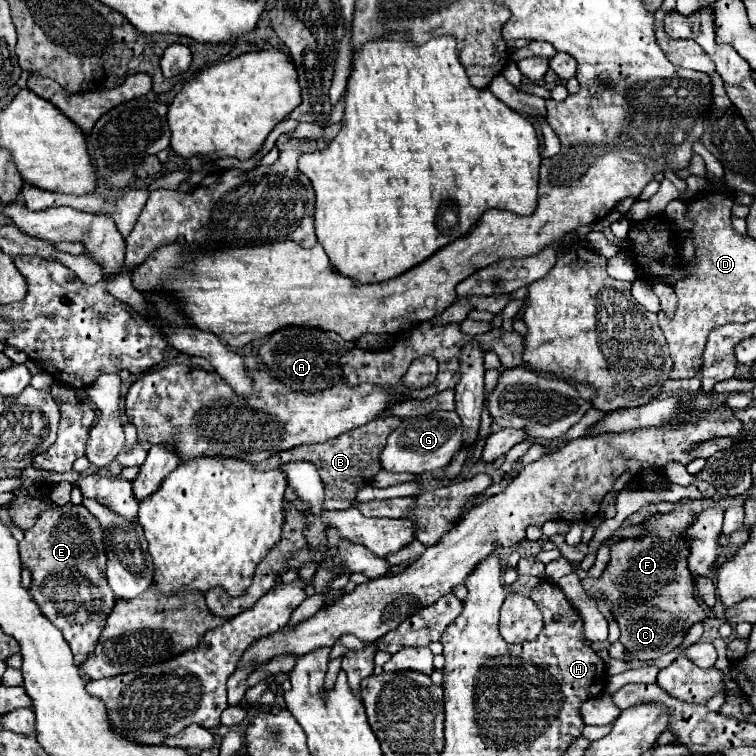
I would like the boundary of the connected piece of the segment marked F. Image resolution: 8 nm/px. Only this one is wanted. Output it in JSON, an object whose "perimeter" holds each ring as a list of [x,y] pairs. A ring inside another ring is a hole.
{"perimeter":[[[678,507],[672,513],[656,513],[648,517],[642,523],[642,527],[648,529],[648,535],[616,541],[610,547],[610,561],[602,577],[586,577],[580,581],[586,595],[594,601],[604,597],[612,617],[616,617],[616,611],[620,611],[624,603],[654,603],[654,607],[676,615],[676,619],[684,623],[684,631],[688,631],[694,623],[704,623],[706,613],[694,595],[694,577],[688,571],[690,547],[688,539],[684,537],[688,525],[694,523],[694,517],[694,509],[688,507]]]}

